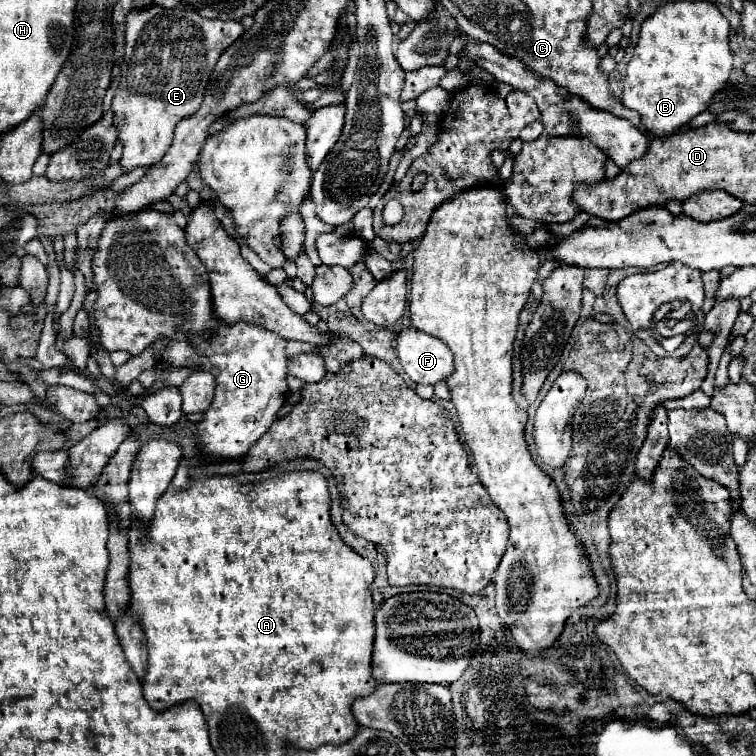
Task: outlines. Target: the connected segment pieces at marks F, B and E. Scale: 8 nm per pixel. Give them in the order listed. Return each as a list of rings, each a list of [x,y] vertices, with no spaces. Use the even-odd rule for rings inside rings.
[[[403,329],[395,341],[397,357],[415,383],[435,385],[453,373],[453,353],[439,339],[417,329]]]
[[[677,1],[659,7],[641,27],[627,67],[621,103],[641,115],[643,131],[667,137],[707,111],[713,95],[727,87],[733,69],[729,21],[709,1]]]
[[[153,5],[149,9],[135,11],[125,21],[125,67],[121,71],[121,81],[117,93],[113,97],[113,121],[119,131],[119,141],[123,145],[123,155],[119,159],[119,167],[123,173],[131,173],[135,167],[151,167],[161,161],[173,141],[173,129],[183,117],[191,117],[197,113],[205,87],[209,83],[211,71],[219,59],[219,55],[235,43],[245,33],[239,21],[219,21],[199,17],[195,11],[183,9],[165,9]]]

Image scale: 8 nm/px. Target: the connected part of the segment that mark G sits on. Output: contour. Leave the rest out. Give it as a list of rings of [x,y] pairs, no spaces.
[[[145,209],[107,221],[99,239],[99,247],[93,255],[91,269],[97,301],[93,303],[93,315],[89,315],[89,319],[93,319],[93,327],[99,331],[101,345],[107,351],[127,351],[129,355],[139,355],[147,347],[153,347],[159,337],[165,337],[169,339],[169,343],[161,353],[155,355],[157,361],[165,361],[173,367],[195,367],[201,371],[209,371],[217,381],[217,389],[215,399],[197,427],[195,443],[199,463],[243,459],[251,445],[277,419],[277,413],[289,393],[285,381],[287,339],[263,329],[263,325],[255,321],[237,321],[235,325],[227,325],[219,321],[219,317],[215,317],[207,269],[199,261],[197,253],[187,245],[183,229],[167,213]]]

